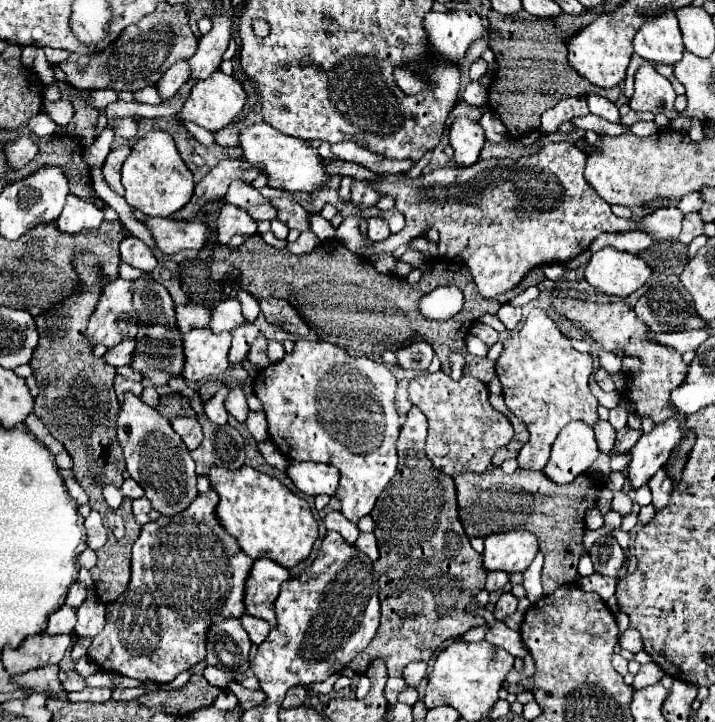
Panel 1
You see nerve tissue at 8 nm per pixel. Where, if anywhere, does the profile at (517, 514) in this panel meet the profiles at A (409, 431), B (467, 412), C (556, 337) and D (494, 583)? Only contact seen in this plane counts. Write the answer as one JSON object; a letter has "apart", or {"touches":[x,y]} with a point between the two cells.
{"A":{"touches":[458,510]},"B":{"touches":[473,471]},"C":{"touches":[530,469]},"D":"apart"}

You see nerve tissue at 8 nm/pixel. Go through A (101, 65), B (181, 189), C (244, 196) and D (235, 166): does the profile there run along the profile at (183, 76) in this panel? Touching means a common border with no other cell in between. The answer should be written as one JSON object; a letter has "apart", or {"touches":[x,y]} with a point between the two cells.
{"A":{"touches":[170,67]},"B":"apart","C":"apart","D":"apart"}

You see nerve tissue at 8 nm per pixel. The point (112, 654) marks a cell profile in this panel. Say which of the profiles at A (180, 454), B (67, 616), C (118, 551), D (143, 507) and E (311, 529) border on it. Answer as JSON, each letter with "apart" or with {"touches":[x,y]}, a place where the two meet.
{"A":{"touches":[182,511]},"B":"apart","C":{"touches":[130,566]},"D":{"touches":[151,521]},"E":{"touches":[225,528]}}

